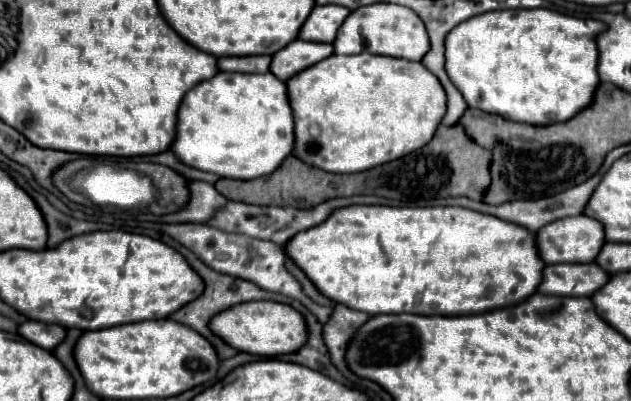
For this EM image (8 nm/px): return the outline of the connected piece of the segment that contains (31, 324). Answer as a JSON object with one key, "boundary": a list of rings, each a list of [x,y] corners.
{"boundary":[[[25,321],[19,325],[19,335],[33,345],[53,351],[65,337],[65,329],[59,325],[49,325],[49,323],[39,323],[39,321]]]}

